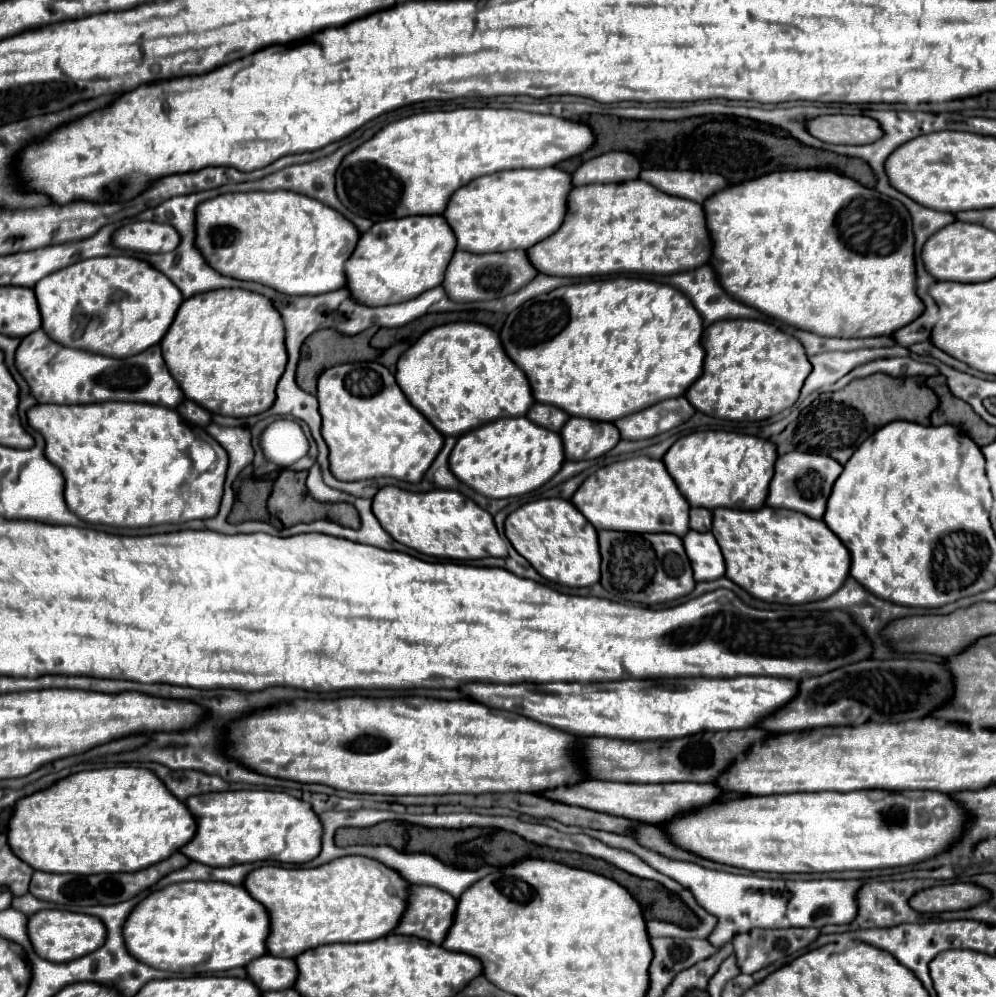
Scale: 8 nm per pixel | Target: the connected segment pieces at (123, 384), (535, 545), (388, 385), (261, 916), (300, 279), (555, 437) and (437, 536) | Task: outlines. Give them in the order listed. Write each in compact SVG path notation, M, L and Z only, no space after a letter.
M43 330L29 334L15 354L17 370L31 388L31 396L39 404L93 404L107 400L149 402L177 408L183 402L183 392L165 368L161 348L149 350L129 358L109 358L85 350L73 350L53 342Z
M545 498L517 508L505 520L505 534L515 550L527 558L543 578L555 584L583 588L597 584L601 578L597 530L569 500Z
M379 362L339 364L325 370L319 376L317 400L323 416L321 434L329 446L333 476L345 482L381 476L421 482L445 442L441 432L413 410L395 376Z
M207 880L207 882L179 882L149 894L129 914L123 928L123 936L129 954L135 956L139 962L159 970L199 974L199 972L221 972L237 966L247 966L255 958L265 956L267 938L271 932L269 928L271 928L269 914L265 906L253 900L251 894L245 890L245 886Z
M291 190L273 192L229 192L197 206L195 244L219 274L253 280L289 296L325 294L347 286L345 264L353 254L361 232L335 208Z
M525 416L499 418L459 436L449 456L453 474L487 498L509 498L537 490L559 472L563 462L561 436L529 422Z
M385 486L373 498L373 514L397 542L427 556L445 560L507 556L507 542L499 536L493 516L457 490L409 492L397 486Z

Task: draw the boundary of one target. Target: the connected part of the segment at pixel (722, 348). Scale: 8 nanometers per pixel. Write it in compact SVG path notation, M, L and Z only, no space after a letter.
M763 320L715 322L703 332L703 348L707 352L703 374L689 386L685 398L695 410L715 418L735 422L771 418L797 402L803 382L811 374L811 362L803 344Z

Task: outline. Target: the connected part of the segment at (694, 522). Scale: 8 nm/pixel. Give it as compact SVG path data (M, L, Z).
M691 508L691 528L693 530L711 530L711 512L707 508Z

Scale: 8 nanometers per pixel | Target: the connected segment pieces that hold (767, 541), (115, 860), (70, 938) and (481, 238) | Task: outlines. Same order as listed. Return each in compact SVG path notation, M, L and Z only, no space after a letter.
M715 508L713 510L713 536L717 538L725 564L727 578L737 586L747 590L753 598L775 602L775 604L805 604L813 600L823 600L837 592L845 578L849 576L851 556L845 544L827 528L823 520L809 518L801 512L791 512L783 508L757 508L757 510L731 510Z
M101 768L67 776L47 790L23 798L9 822L9 846L29 866L55 874L137 872L163 862L193 840L197 822L185 802L177 800L147 768Z
M41 910L29 916L29 938L37 954L51 962L71 962L73 958L81 958L99 950L105 944L107 928L105 924L89 914L69 912L69 910Z
M559 168L503 170L461 186L449 200L443 216L453 228L457 248L461 250L475 254L517 248L527 250L561 228L571 190L571 174Z

